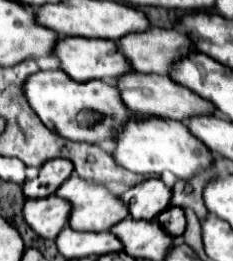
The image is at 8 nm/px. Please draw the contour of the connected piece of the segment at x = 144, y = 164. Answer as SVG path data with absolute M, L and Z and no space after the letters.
M131 116L121 130L115 132L115 150L111 152L113 160L137 174L143 176L161 176L163 172L173 172L181 180L189 180L199 170L211 166L211 152L185 128L183 122L167 118L135 118Z

